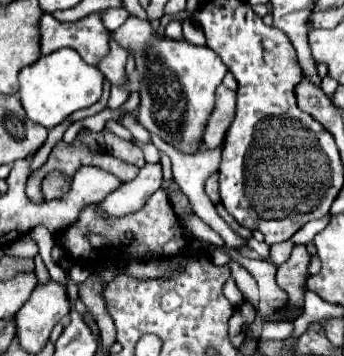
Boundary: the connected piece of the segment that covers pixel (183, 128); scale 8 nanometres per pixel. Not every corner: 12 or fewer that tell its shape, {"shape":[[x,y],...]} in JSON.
{"shape":[[129,16],[139,124],[183,154],[203,142],[229,72],[207,46]]}

